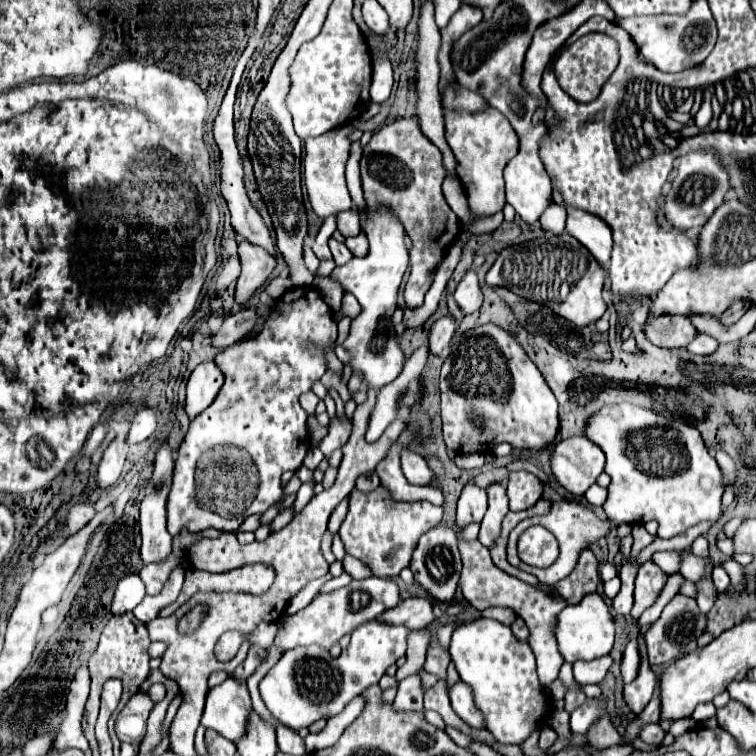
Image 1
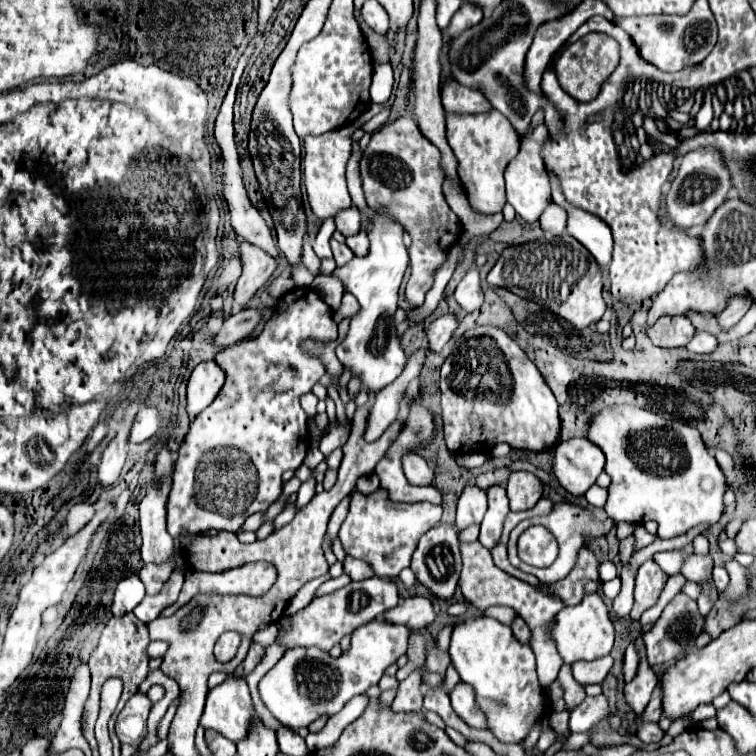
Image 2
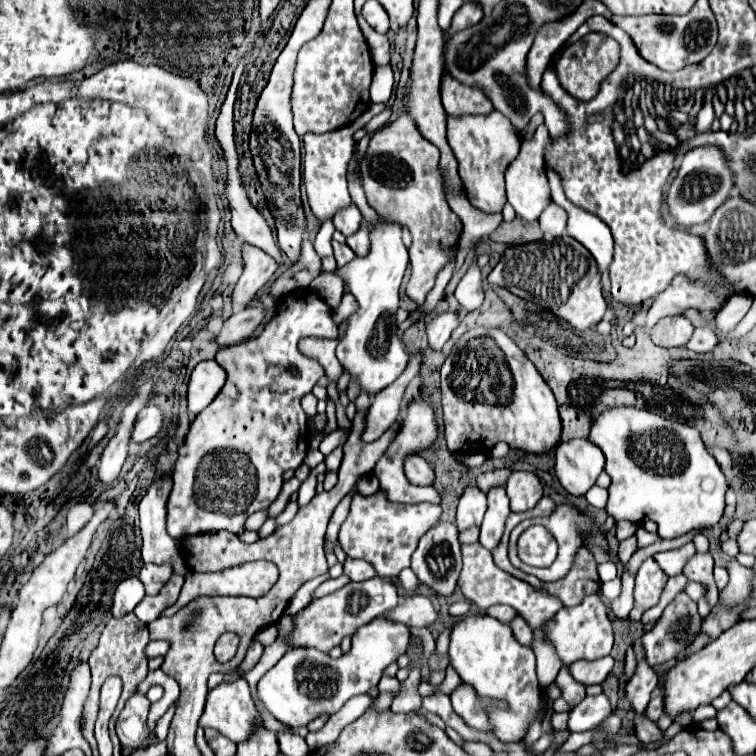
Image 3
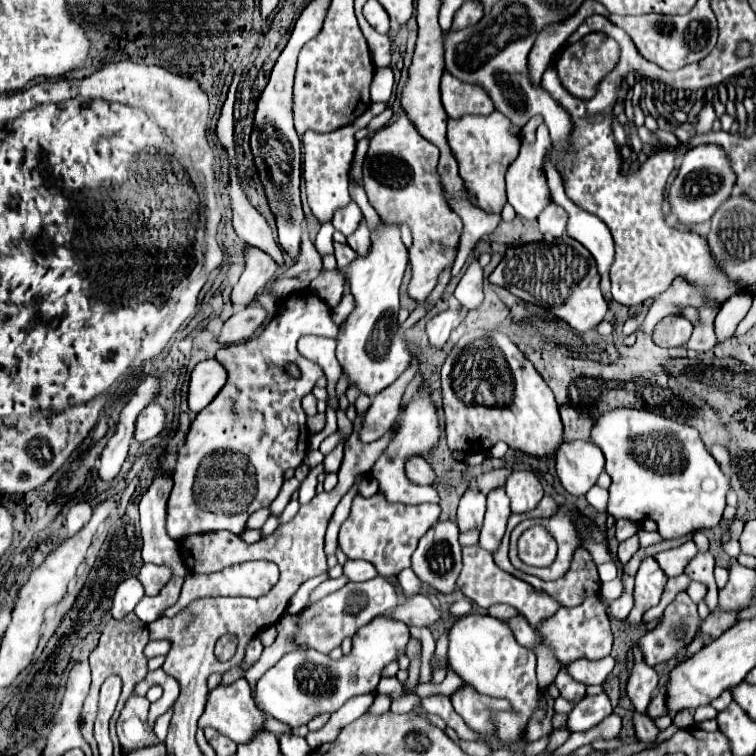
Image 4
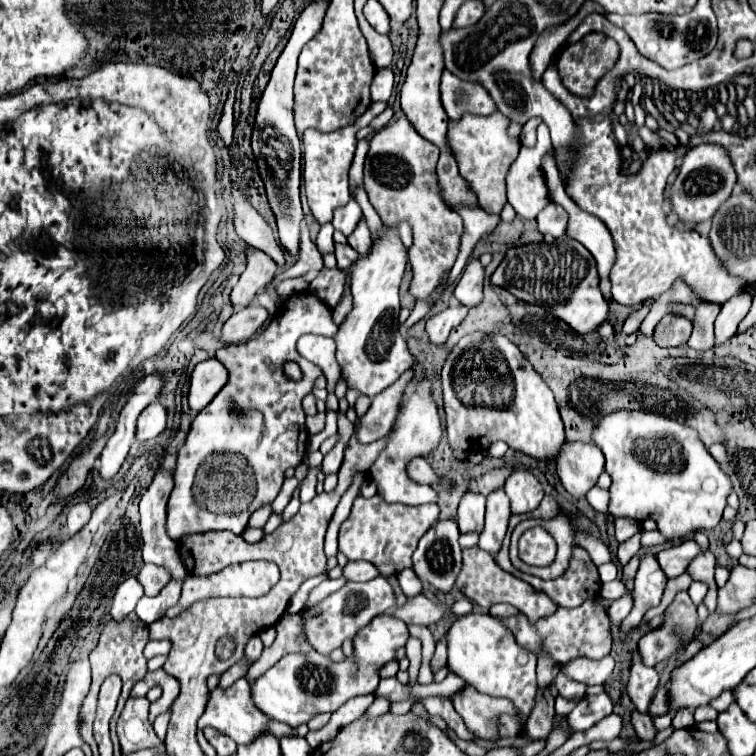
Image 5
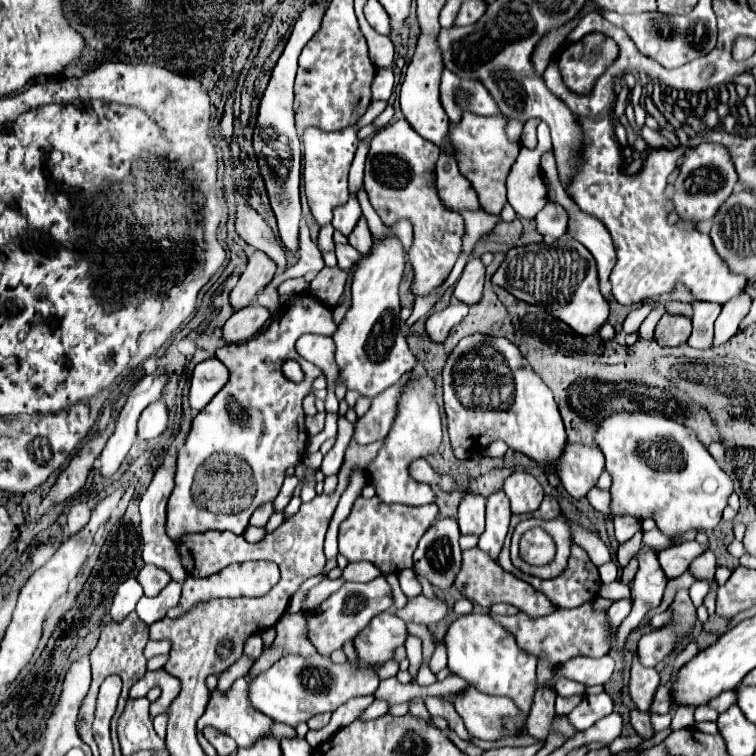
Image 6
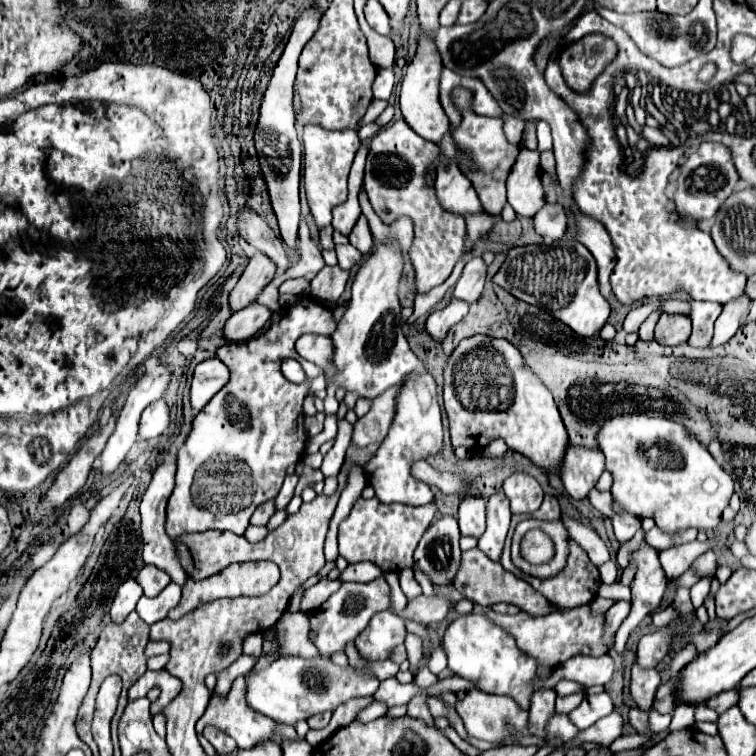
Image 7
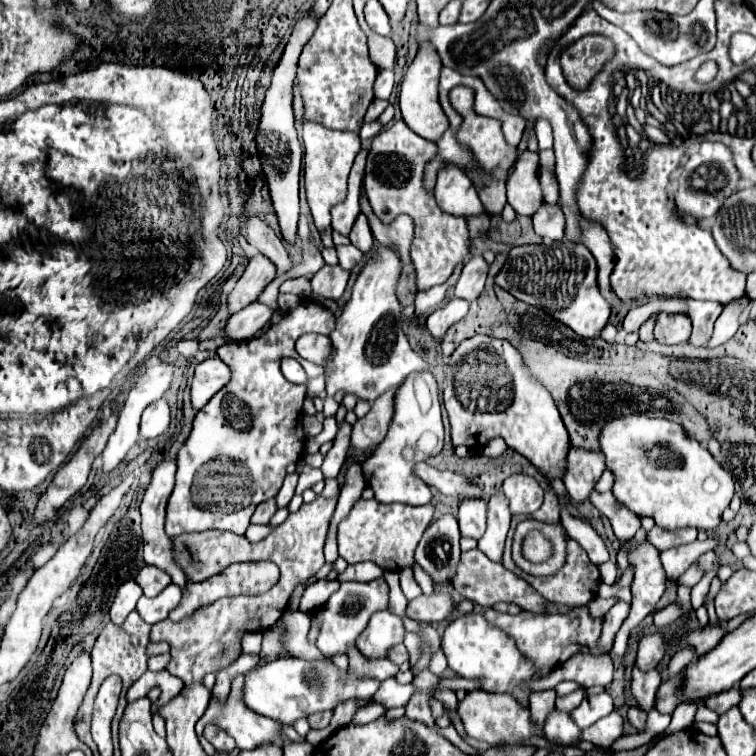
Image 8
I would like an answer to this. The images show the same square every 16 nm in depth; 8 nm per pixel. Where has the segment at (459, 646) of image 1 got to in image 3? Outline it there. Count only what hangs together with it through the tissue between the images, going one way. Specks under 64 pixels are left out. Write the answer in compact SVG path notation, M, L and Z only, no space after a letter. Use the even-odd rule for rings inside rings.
M478 614L454 624L448 654L450 664L456 668L460 678L476 690L480 700L488 698L482 706L488 712L494 736L500 742L522 742L534 716L542 708L542 688L536 678L536 658L532 648L518 644L510 626ZM490 700L504 700L506 708L496 708Z

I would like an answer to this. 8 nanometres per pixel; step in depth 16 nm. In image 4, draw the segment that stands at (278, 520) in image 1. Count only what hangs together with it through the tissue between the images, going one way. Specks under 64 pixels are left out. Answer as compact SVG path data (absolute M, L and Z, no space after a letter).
M298 499L291 500L284 511L279 516L279 523L285 524L293 519L293 517L297 514L298 510L300 508L300 503L298 502Z

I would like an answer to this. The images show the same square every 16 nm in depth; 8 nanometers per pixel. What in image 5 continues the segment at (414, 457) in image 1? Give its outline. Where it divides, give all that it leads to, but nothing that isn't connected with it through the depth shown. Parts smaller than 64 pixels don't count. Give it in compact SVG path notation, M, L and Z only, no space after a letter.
M414 458L408 462L408 478L414 480L416 484L436 484L440 482L444 488L450 488L448 480L438 480L436 472L432 470L432 466L424 460L424 458Z

